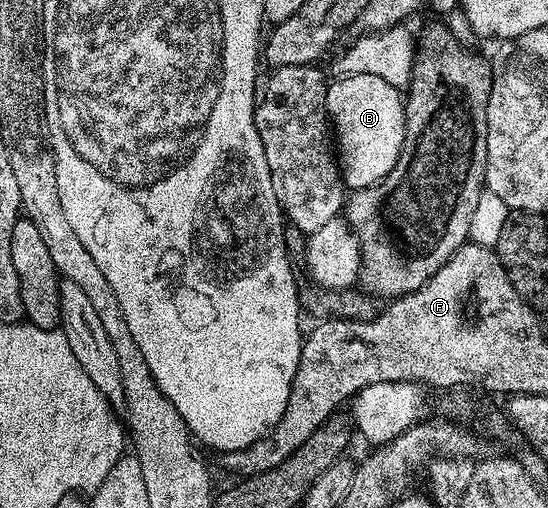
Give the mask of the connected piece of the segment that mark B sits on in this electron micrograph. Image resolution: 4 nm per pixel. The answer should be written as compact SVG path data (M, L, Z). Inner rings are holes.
M345 75L327 85L326 112L336 139L343 185L351 191L374 186L392 170L403 148L406 114L401 91L380 76Z

